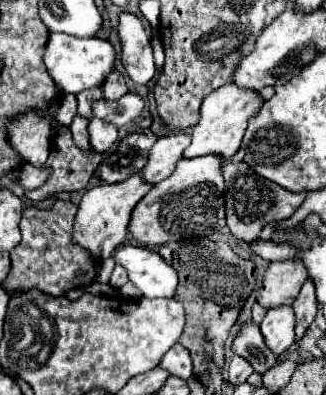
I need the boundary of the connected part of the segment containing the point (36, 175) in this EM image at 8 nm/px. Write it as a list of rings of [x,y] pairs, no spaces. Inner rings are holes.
[[[24,164],[22,166],[22,174],[20,174],[20,184],[24,190],[34,190],[38,186],[42,186],[48,178],[48,170],[46,168],[36,168],[32,164]]]

